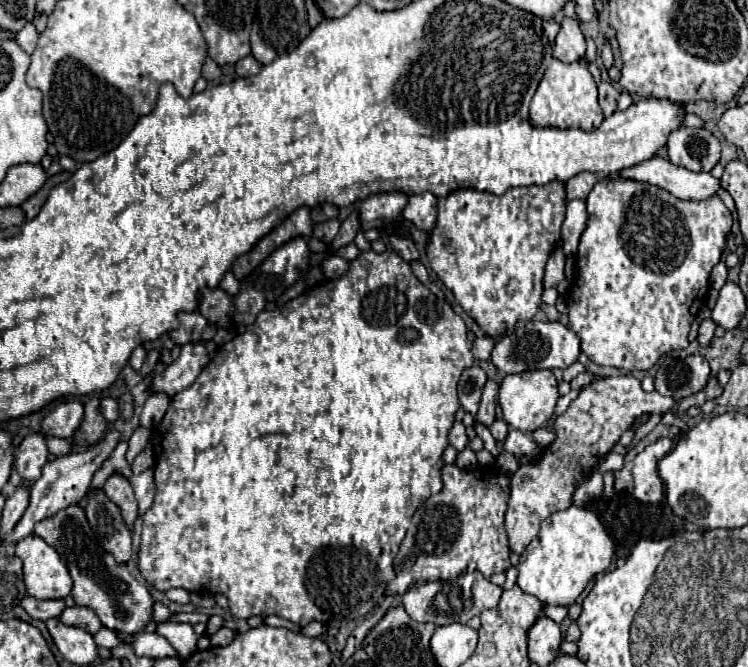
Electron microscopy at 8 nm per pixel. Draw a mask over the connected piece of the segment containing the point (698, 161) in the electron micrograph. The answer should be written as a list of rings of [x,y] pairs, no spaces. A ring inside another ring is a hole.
[[[682,126],[676,132],[672,132],[670,138],[668,138],[668,156],[670,156],[672,164],[684,166],[692,172],[710,172],[720,160],[720,142],[706,128],[686,128],[686,126]]]

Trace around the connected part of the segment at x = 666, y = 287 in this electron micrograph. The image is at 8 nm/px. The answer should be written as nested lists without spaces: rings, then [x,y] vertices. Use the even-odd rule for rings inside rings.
[[[620,176],[598,180],[586,198],[586,206],[590,218],[580,238],[578,276],[566,300],[570,328],[578,334],[582,352],[594,364],[624,372],[648,370],[662,354],[688,348],[690,324],[708,296],[710,270],[720,262],[726,248],[732,212],[718,196],[698,202],[678,200],[664,188]]]

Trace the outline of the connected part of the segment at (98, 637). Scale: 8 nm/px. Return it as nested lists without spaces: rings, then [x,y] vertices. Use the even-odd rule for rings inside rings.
[[[100,628],[96,634],[94,634],[94,640],[98,646],[104,646],[104,648],[114,648],[116,644],[120,644],[118,636],[110,630],[110,628]]]

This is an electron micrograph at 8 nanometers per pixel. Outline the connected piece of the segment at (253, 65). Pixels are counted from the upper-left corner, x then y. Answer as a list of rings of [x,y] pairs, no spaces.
[[[246,56],[236,62],[236,74],[238,76],[254,76],[260,72],[260,64],[254,60],[254,56]]]

